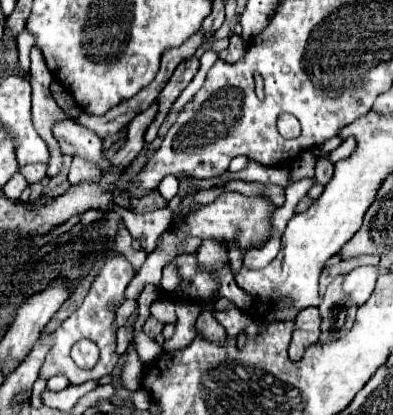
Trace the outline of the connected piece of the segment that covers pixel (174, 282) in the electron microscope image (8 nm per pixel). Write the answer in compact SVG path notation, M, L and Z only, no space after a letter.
M166 265L164 271L162 271L162 283L160 283L160 287L164 291L176 291L178 283L180 283L180 277L178 277L174 265Z

